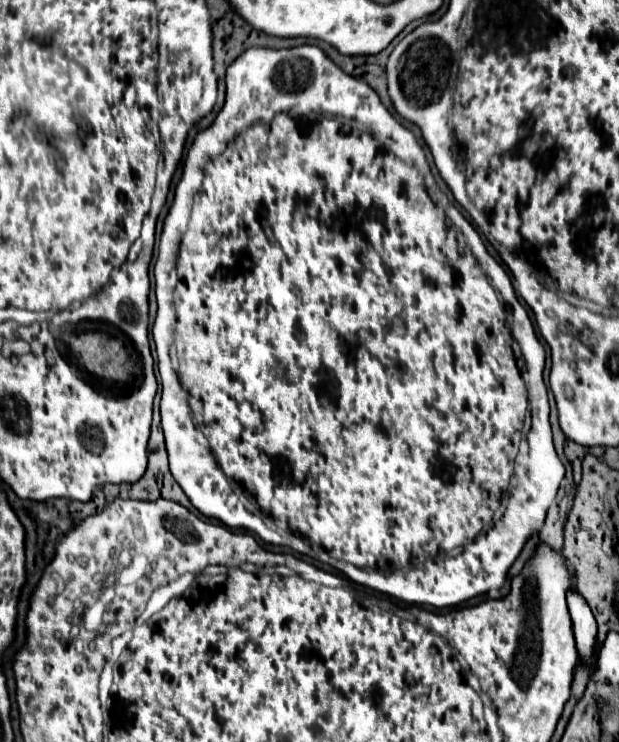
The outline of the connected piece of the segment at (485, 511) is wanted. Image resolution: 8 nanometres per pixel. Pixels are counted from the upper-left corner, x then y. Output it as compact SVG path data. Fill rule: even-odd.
M301 45L293 49L253 47L241 53L227 67L225 80L226 97L223 109L219 111L211 127L197 133L187 153L185 163L183 163L183 175L175 189L171 209L165 217L165 227L163 227L161 243L159 243L159 257L155 263L155 293L157 293L159 311L157 311L157 319L153 325L153 341L155 341L158 370L161 385L163 385L161 427L163 427L167 455L169 455L169 469L175 481L181 485L181 489L185 491L193 507L199 509L203 515L215 517L227 527L245 527L257 533L263 541L273 543L273 545L291 547L291 543L297 543L297 547L301 547L297 549L299 553L309 555L313 559L319 559L339 569L353 583L371 587L379 593L397 597L405 603L453 607L453 605L459 605L461 601L467 601L491 589L499 589L505 583L507 569L513 565L513 561L521 553L525 541L535 531L541 529L545 521L545 513L551 501L555 499L561 479L565 477L565 467L561 459L557 457L553 439L551 439L549 397L547 397L547 387L543 383L545 349L535 335L535 329L533 329L533 323L527 311L523 309L523 305L519 303L513 291L509 275L487 253L477 231L457 211L448 197L439 189L436 181L433 181L425 153L421 145L417 143L415 135L407 127L403 127L399 121L395 121L395 117L381 103L379 95L367 83L351 75L345 75L319 47L315 45ZM295 111L313 111L319 115L329 115L329 131L325 133L325 119L317 119L317 115L313 113L299 115ZM351 127L365 127L365 131L361 131L363 133L361 139L357 137L357 147L355 147L355 137L347 135ZM209 315L211 315L211 327L209 327L211 351L209 351L209 343L203 343L203 329L205 329L203 323L205 319L209 319ZM441 443L447 447L447 463L445 459L441 459ZM231 479L237 481L249 495L253 495L253 499L257 499L257 507L261 511L259 515L245 509L239 497L231 491L231 485L229 485ZM265 515L275 523L277 531L271 533L267 529Z

